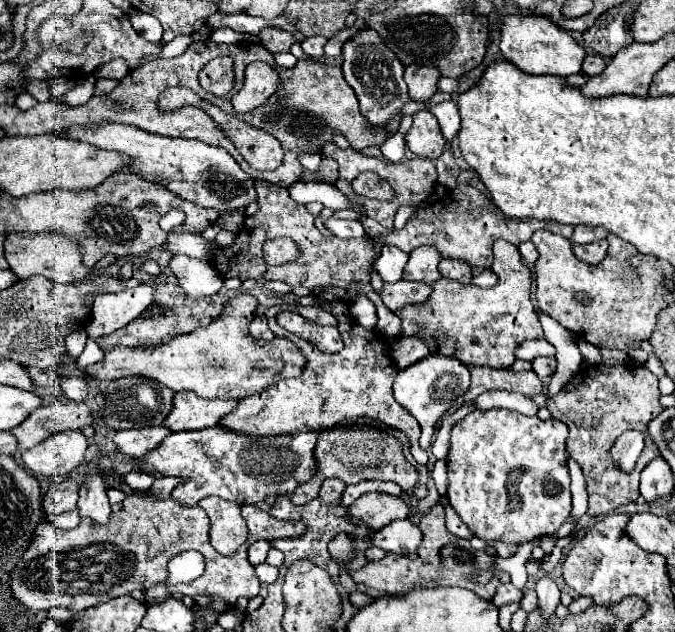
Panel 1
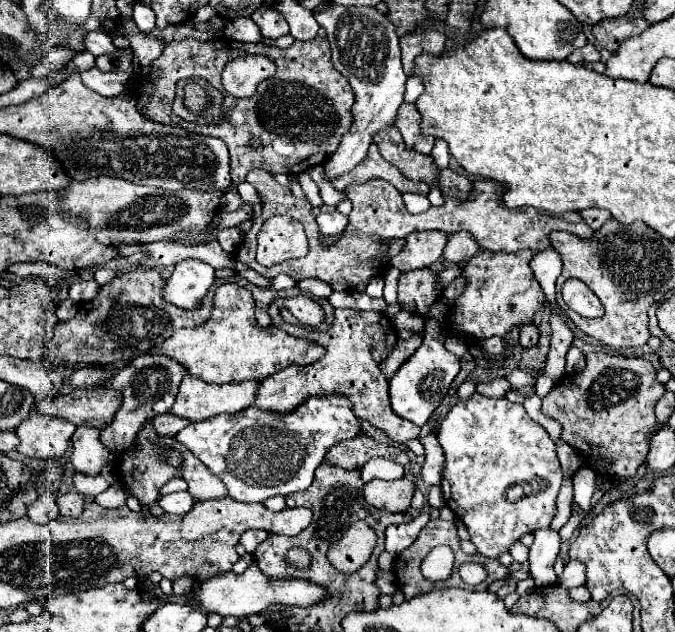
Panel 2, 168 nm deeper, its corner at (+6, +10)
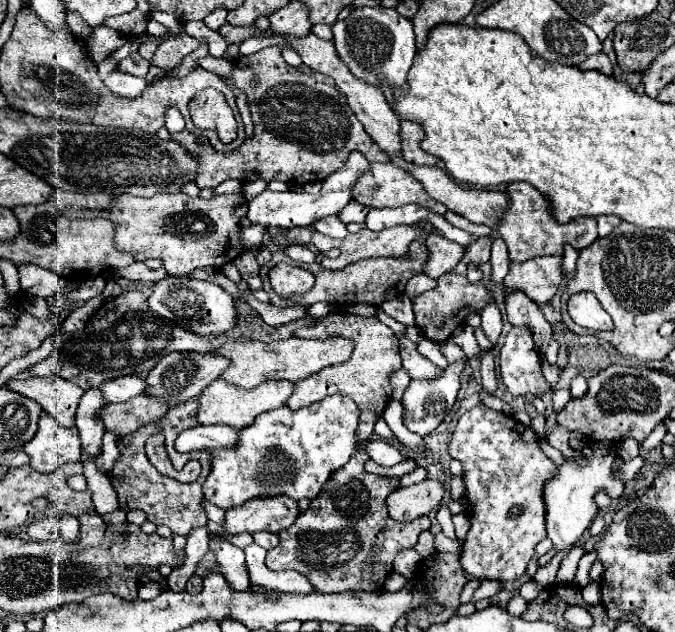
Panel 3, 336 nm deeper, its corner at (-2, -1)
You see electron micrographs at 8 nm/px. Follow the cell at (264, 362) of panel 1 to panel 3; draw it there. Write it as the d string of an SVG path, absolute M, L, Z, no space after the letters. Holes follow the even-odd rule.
M332 336L328 340L302 340L302 338L288 338L282 342L226 342L222 348L218 348L214 354L222 354L226 358L230 358L230 368L222 374L224 380L228 380L230 384L236 384L240 388L254 388L266 380L290 380L290 382L298 382L304 380L316 372L320 372L326 366L334 366L334 364L342 364L350 358L354 350L354 344L346 338L340 336Z

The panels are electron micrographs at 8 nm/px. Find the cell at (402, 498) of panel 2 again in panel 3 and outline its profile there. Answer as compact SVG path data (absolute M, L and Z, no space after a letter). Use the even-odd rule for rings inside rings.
M424 480L416 486L398 488L388 496L388 512L398 522L420 518L442 504L446 490L438 480Z

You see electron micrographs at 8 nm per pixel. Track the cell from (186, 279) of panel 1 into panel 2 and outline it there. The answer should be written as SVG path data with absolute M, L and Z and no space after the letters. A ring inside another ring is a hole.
M184 259L174 265L174 271L166 281L164 297L178 307L190 309L206 295L214 279L214 267L198 259Z

